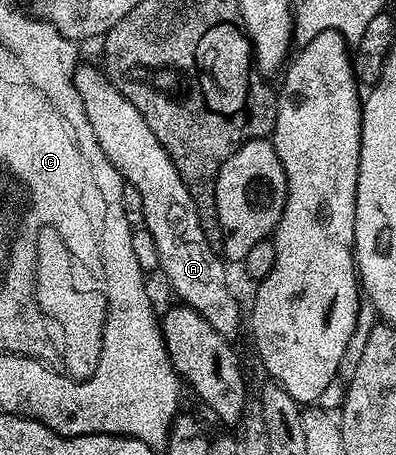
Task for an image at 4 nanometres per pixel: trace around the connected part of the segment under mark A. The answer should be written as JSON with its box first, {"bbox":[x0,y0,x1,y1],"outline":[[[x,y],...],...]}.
{"bbox":[73,65,240,339],"outline":[[[78,65],[73,73],[74,88],[85,105],[98,148],[102,148],[106,160],[110,160],[121,179],[138,188],[142,196],[143,229],[154,236],[162,274],[168,277],[173,292],[183,305],[194,308],[194,312],[198,312],[198,316],[202,316],[202,320],[223,338],[235,339],[240,330],[240,306],[228,291],[225,263],[202,232],[196,205],[182,176],[178,176],[178,168],[174,168],[170,156],[166,156],[166,148],[158,142],[158,136],[154,136],[144,113],[124,95],[119,85],[116,87],[112,83],[115,81],[99,65],[96,66]]]}

